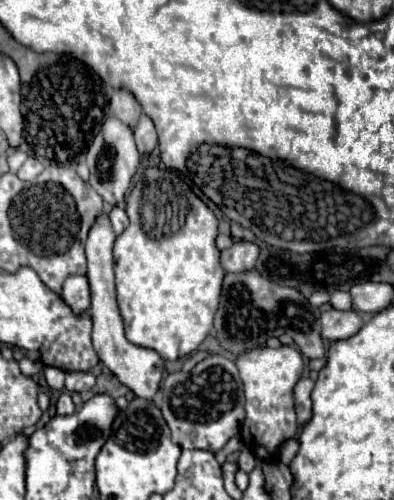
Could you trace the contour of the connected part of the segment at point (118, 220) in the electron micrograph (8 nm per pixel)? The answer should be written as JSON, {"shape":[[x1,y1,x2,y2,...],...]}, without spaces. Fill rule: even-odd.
{"shape":[[114,207,114,209,110,211,110,221,112,221,112,228,116,235,121,234,129,225,128,215,126,215,126,211,120,209,120,207]]}

